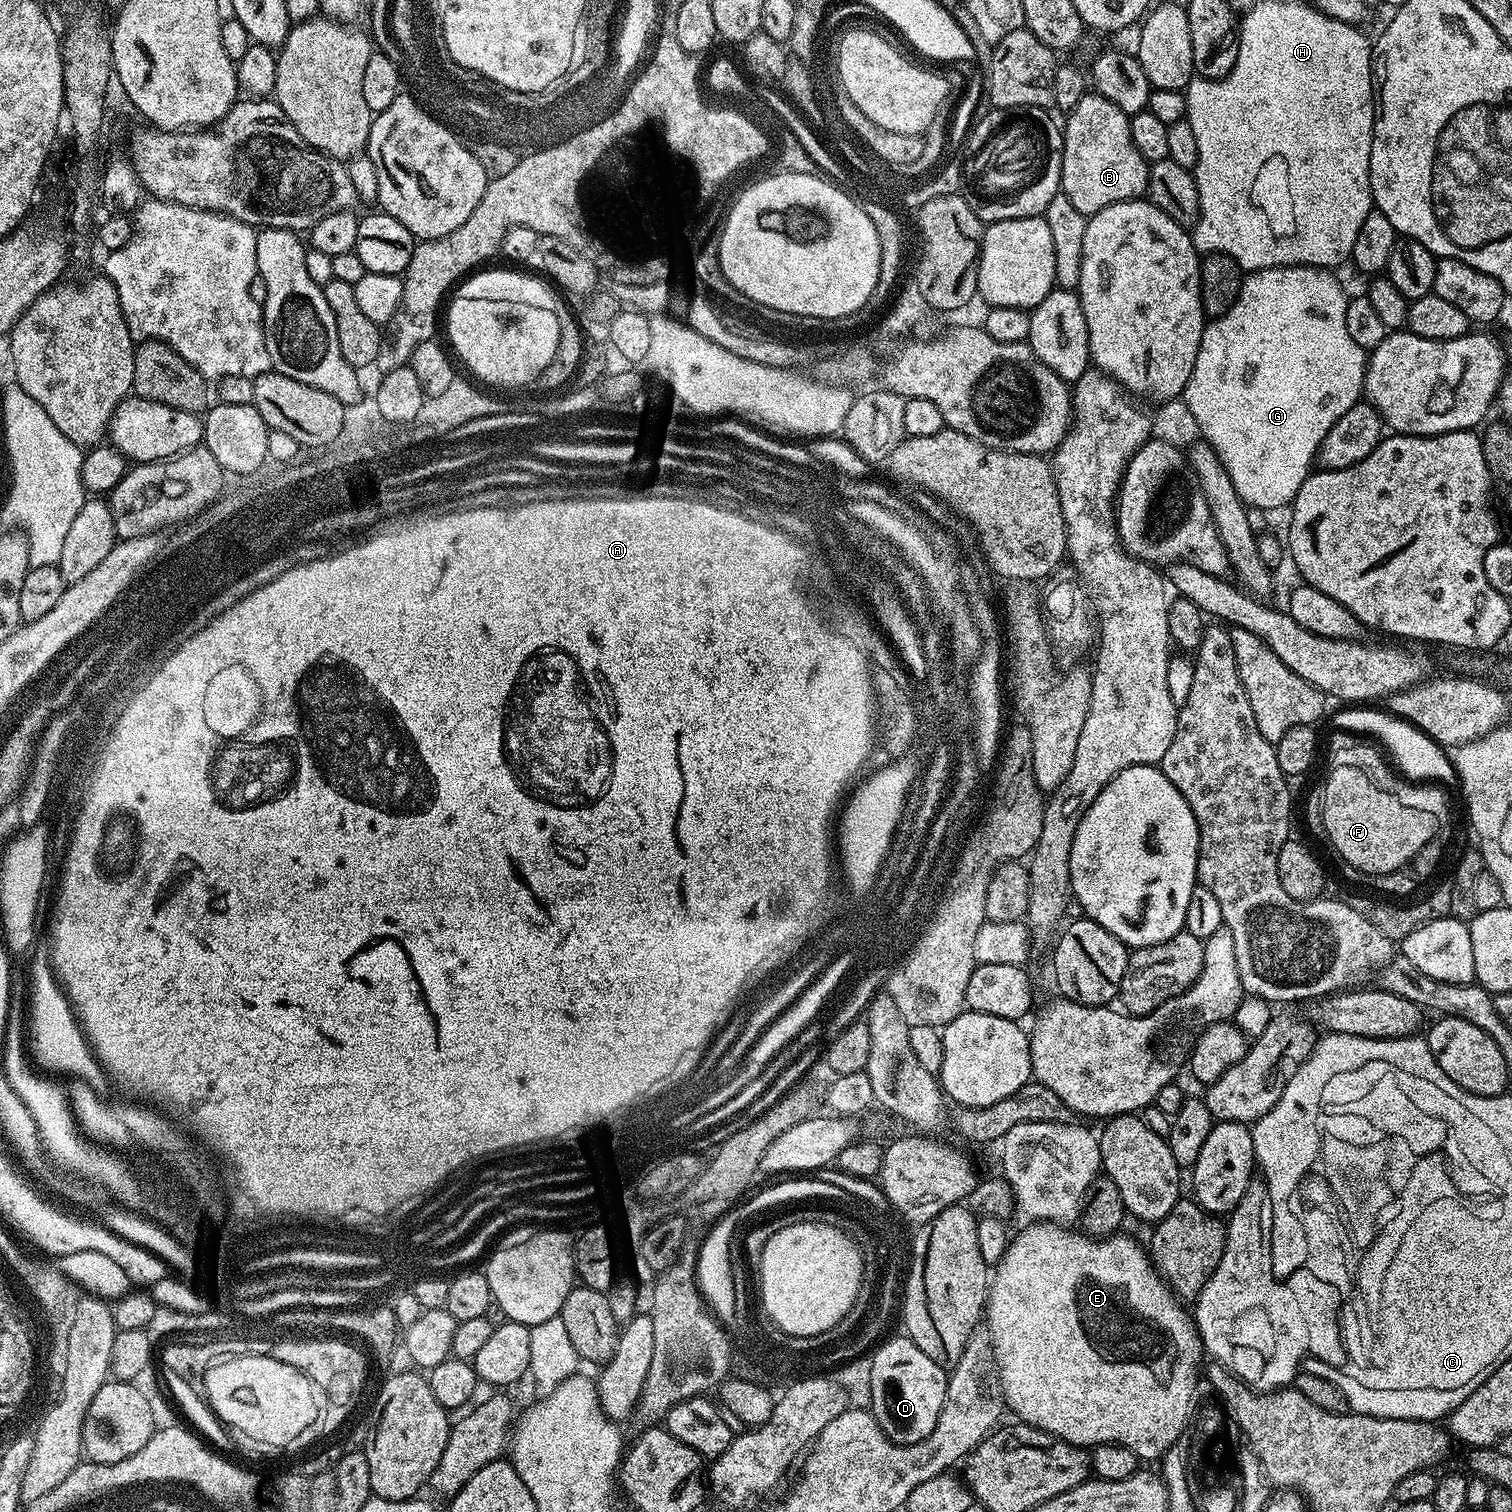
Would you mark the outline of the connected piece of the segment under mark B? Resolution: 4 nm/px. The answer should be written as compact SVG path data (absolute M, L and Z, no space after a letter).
M1085 94L1065 120L1060 187L1083 216L1093 216L1118 202L1141 199L1147 193L1150 164L1134 146L1129 113L1118 110L1106 98Z

